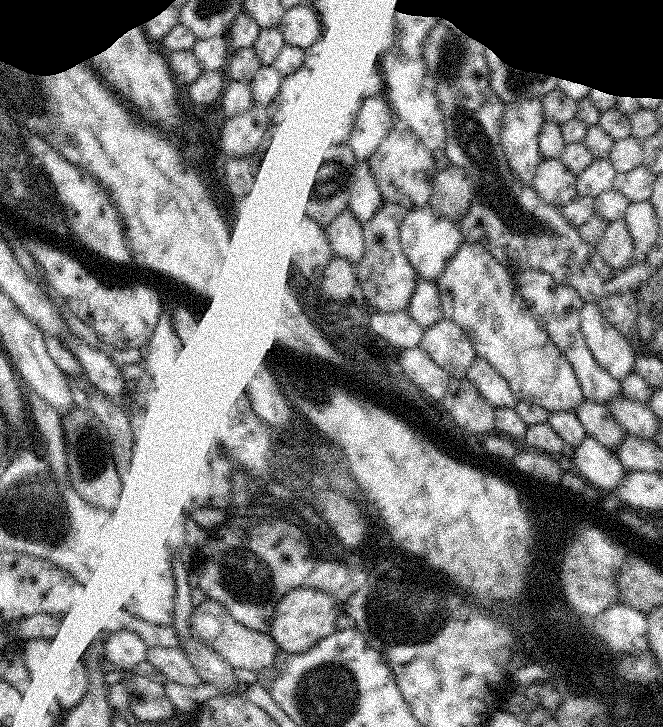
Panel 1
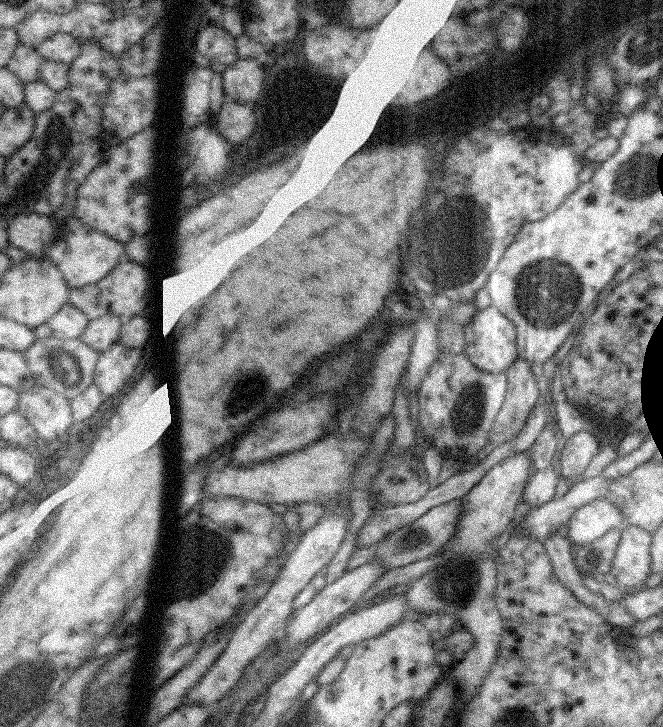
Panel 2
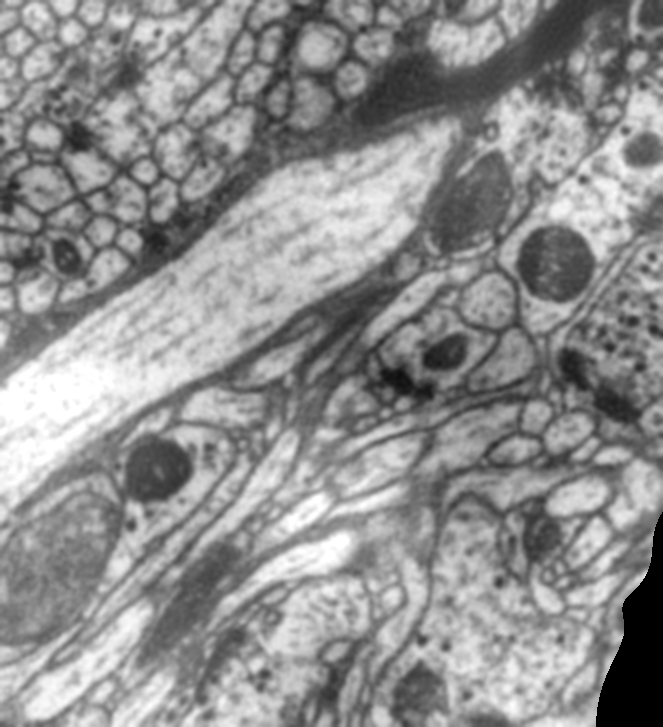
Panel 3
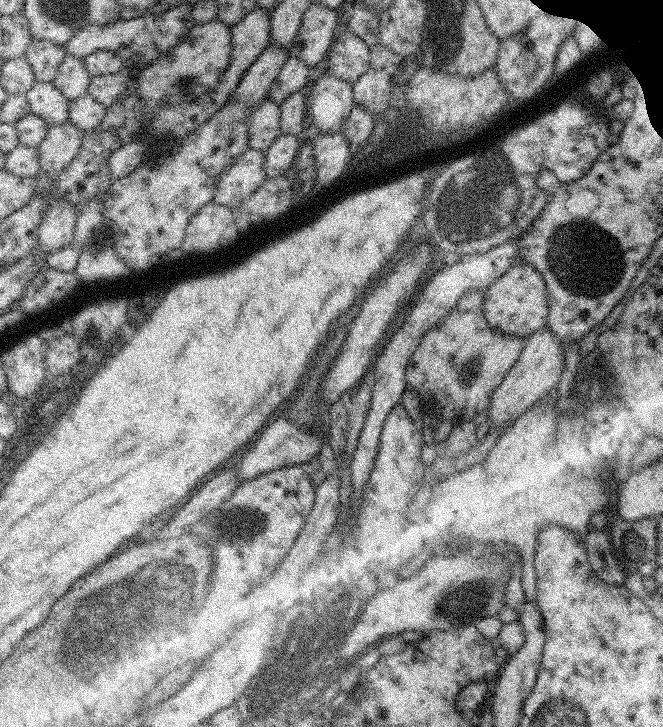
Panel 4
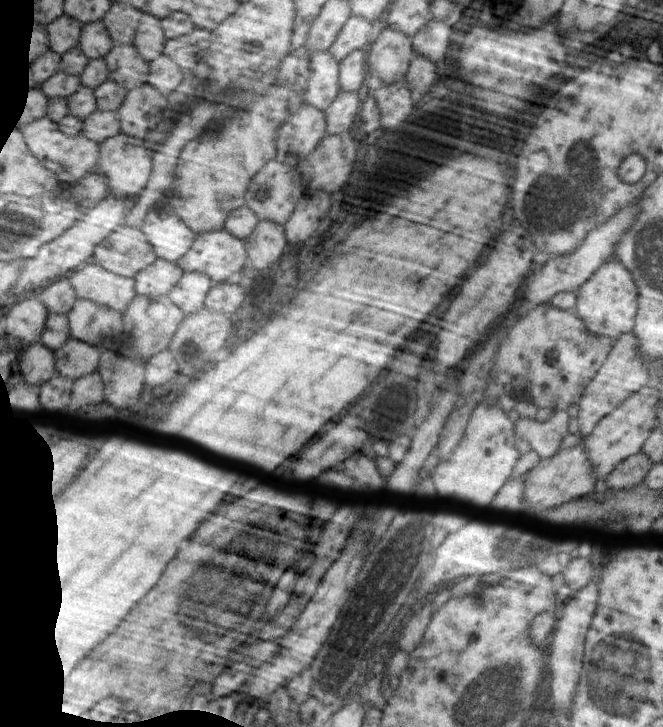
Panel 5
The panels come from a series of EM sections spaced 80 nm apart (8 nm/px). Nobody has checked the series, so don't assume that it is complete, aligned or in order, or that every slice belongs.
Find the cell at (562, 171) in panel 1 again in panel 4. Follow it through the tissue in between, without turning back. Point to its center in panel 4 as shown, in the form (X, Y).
(63, 144)

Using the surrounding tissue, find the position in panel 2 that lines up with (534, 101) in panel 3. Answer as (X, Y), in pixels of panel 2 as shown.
(507, 141)

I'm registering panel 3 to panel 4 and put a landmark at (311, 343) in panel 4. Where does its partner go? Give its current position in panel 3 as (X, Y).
(264, 333)

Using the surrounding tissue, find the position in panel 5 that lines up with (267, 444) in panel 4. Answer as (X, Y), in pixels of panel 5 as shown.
(335, 435)

